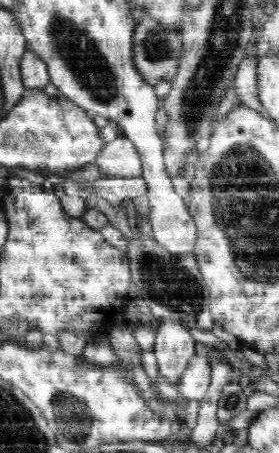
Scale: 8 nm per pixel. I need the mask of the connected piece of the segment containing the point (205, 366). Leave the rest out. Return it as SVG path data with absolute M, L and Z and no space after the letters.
M194 355L189 361L186 375L176 381L177 393L186 400L194 399L200 401L204 399L209 390L211 380L211 365L208 357Z

